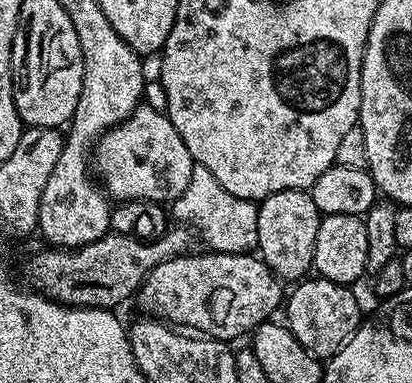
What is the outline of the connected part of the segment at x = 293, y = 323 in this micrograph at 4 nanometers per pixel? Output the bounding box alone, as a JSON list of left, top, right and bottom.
[286,278,362,358]

